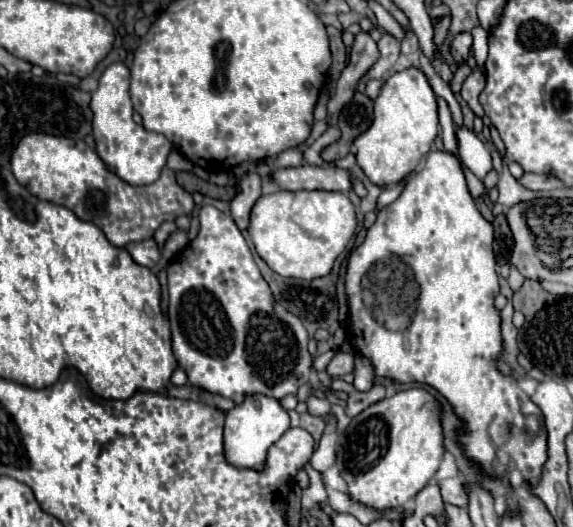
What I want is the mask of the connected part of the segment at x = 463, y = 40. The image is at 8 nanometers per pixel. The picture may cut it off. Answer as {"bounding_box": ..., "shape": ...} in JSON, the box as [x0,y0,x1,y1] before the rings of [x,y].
{"bounding_box":[452,32,472,62],"shape":[[[458,32],[454,34],[454,40],[452,40],[452,58],[456,62],[466,62],[468,60],[468,52],[470,52],[470,46],[472,46],[472,34],[470,32]]]}

